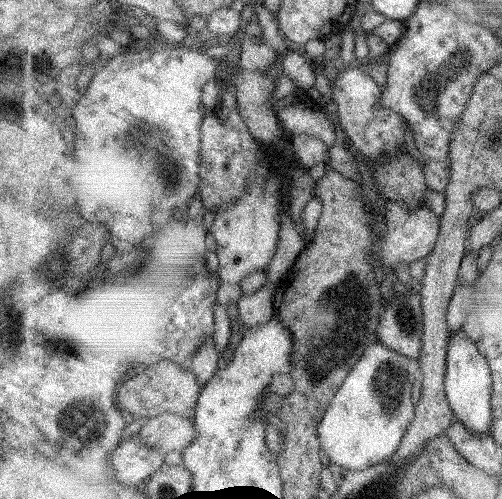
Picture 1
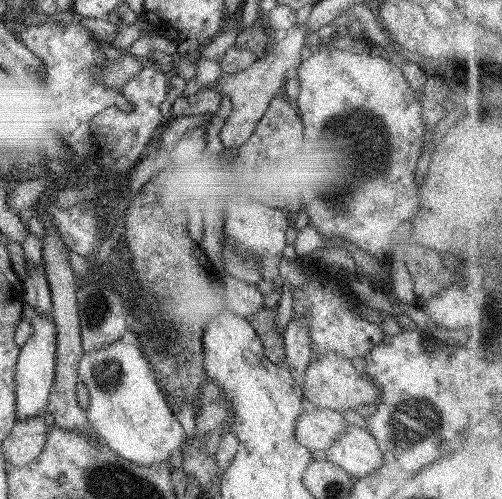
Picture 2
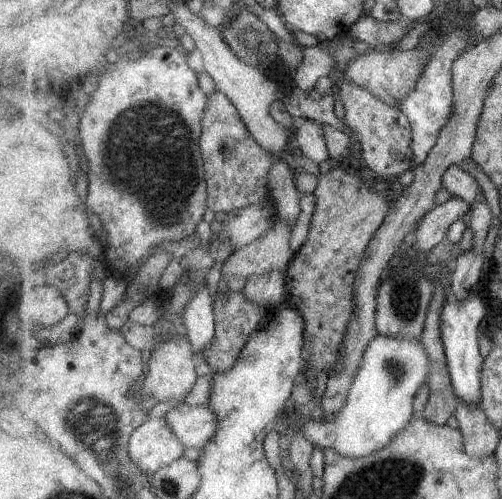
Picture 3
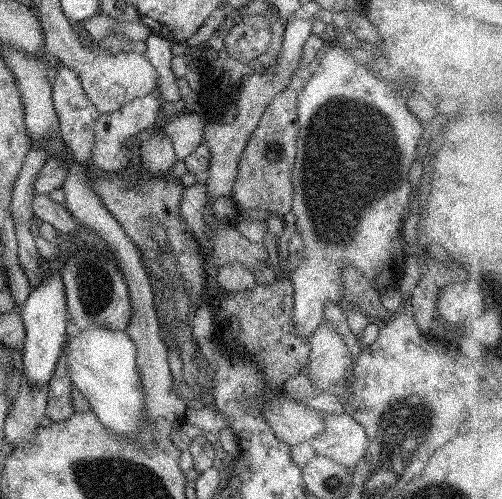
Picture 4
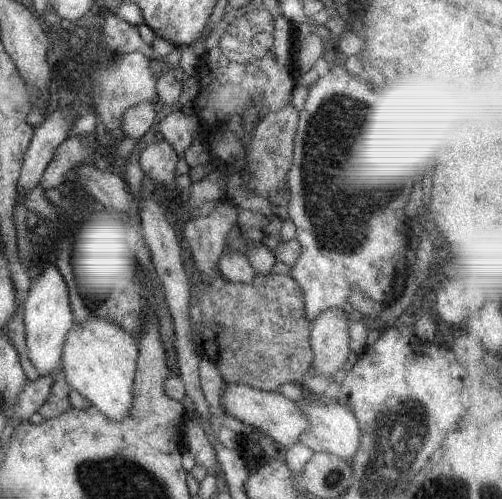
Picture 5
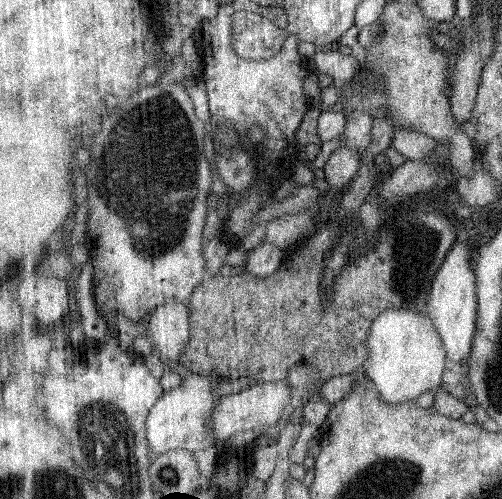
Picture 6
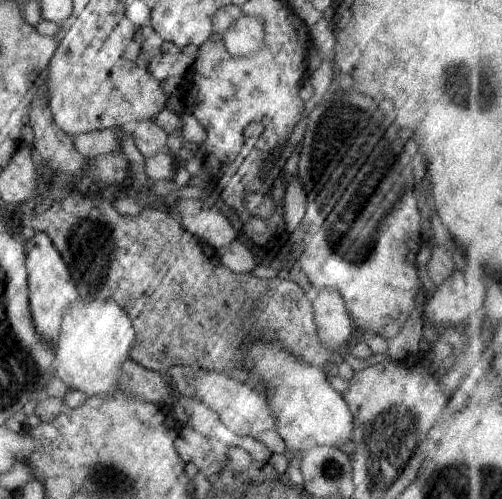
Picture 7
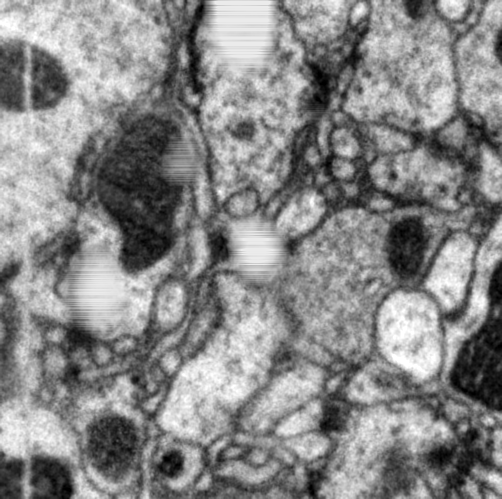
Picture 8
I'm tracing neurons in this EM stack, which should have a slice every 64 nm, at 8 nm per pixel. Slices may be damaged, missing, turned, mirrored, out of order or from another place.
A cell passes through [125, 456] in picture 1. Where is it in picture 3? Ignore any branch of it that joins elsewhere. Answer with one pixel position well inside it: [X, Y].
[155, 446]

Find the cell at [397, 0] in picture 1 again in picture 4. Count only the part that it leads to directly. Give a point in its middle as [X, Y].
[77, 2]

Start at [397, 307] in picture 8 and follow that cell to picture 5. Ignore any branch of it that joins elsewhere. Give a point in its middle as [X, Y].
[97, 359]

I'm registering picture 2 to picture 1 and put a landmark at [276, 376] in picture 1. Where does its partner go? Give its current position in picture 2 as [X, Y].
[225, 376]

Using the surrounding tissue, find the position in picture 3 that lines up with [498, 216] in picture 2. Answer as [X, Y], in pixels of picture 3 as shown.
[3, 216]

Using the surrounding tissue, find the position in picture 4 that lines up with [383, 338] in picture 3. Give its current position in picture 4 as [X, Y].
[118, 338]

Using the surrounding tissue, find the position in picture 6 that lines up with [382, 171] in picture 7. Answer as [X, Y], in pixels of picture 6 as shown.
[119, 171]

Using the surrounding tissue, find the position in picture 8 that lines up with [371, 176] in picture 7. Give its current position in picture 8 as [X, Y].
[130, 176]

